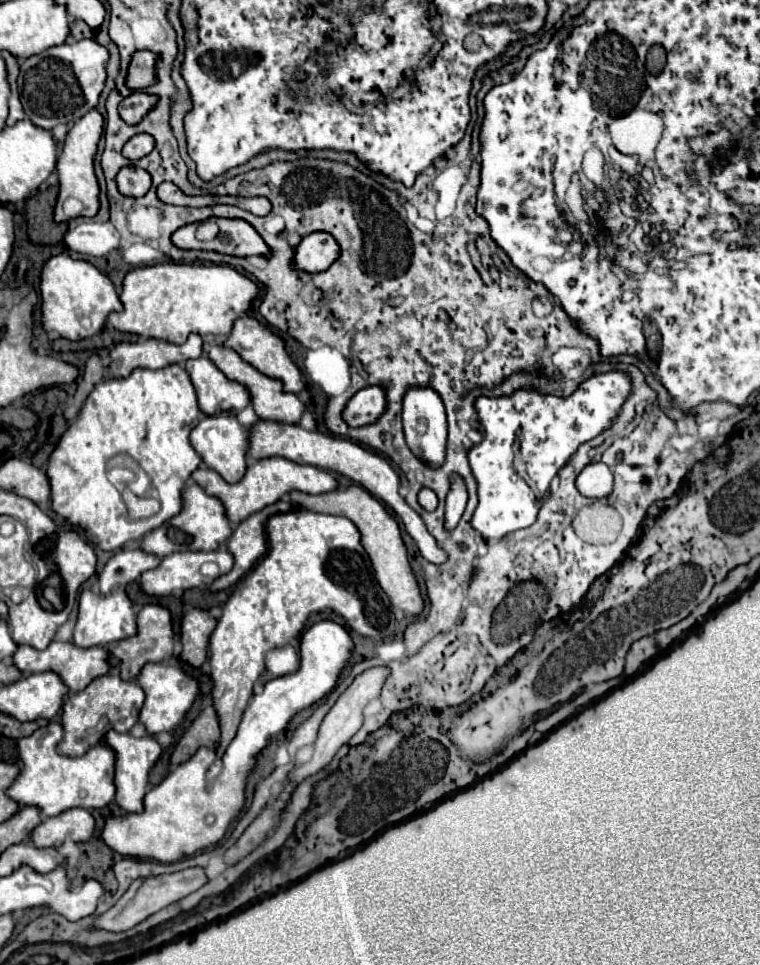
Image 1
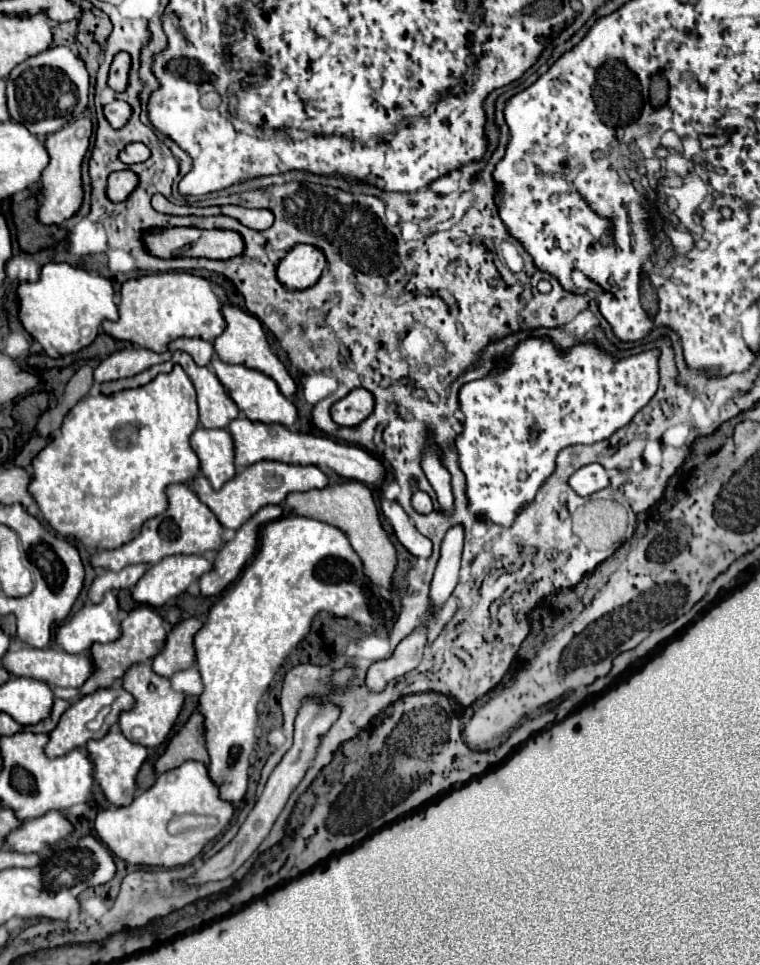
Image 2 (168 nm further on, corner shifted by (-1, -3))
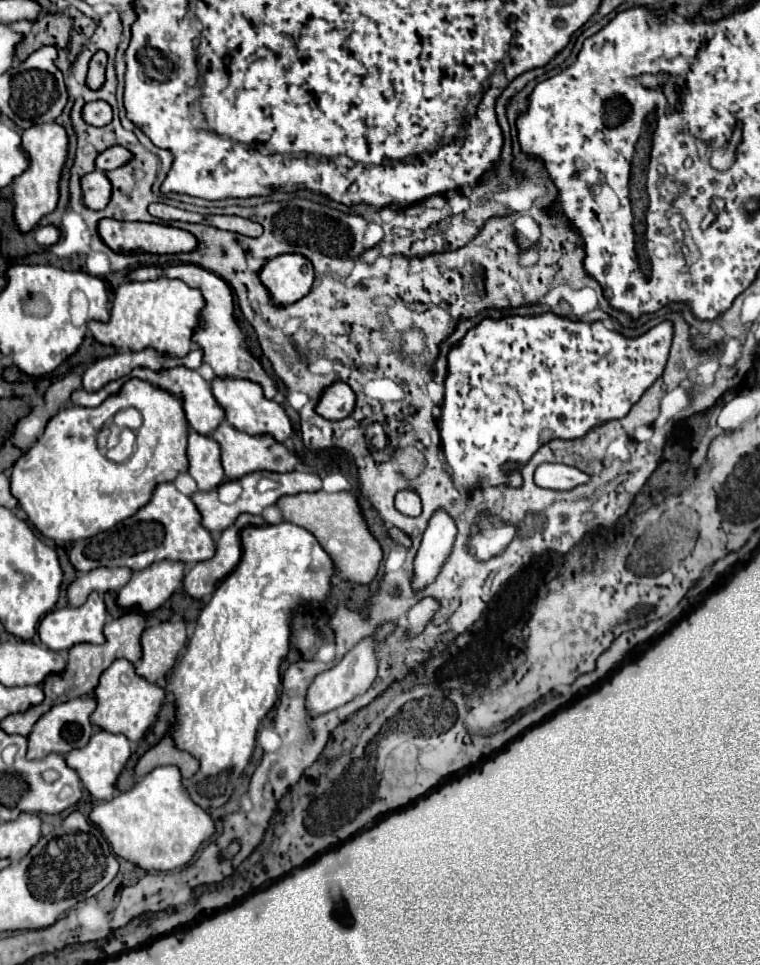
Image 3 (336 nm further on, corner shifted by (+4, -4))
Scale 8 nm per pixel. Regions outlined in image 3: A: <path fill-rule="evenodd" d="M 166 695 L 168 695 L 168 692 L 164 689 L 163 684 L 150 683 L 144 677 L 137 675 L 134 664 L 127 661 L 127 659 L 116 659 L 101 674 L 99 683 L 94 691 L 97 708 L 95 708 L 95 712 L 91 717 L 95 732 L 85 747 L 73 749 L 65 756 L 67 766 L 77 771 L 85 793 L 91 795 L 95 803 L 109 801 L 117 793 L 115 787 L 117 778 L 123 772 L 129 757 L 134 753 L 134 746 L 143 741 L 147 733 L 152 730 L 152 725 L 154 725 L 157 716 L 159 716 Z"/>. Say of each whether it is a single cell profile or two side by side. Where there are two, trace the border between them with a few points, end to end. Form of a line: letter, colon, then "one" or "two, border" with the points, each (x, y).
A: two, border (95, 729), (99, 728), (120, 733), (133, 746)

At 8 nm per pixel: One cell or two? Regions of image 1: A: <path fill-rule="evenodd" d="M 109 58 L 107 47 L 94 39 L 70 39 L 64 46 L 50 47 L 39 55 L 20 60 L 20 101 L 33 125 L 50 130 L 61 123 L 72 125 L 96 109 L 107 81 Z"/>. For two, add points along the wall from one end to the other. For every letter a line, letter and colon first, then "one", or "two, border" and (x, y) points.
A: one

